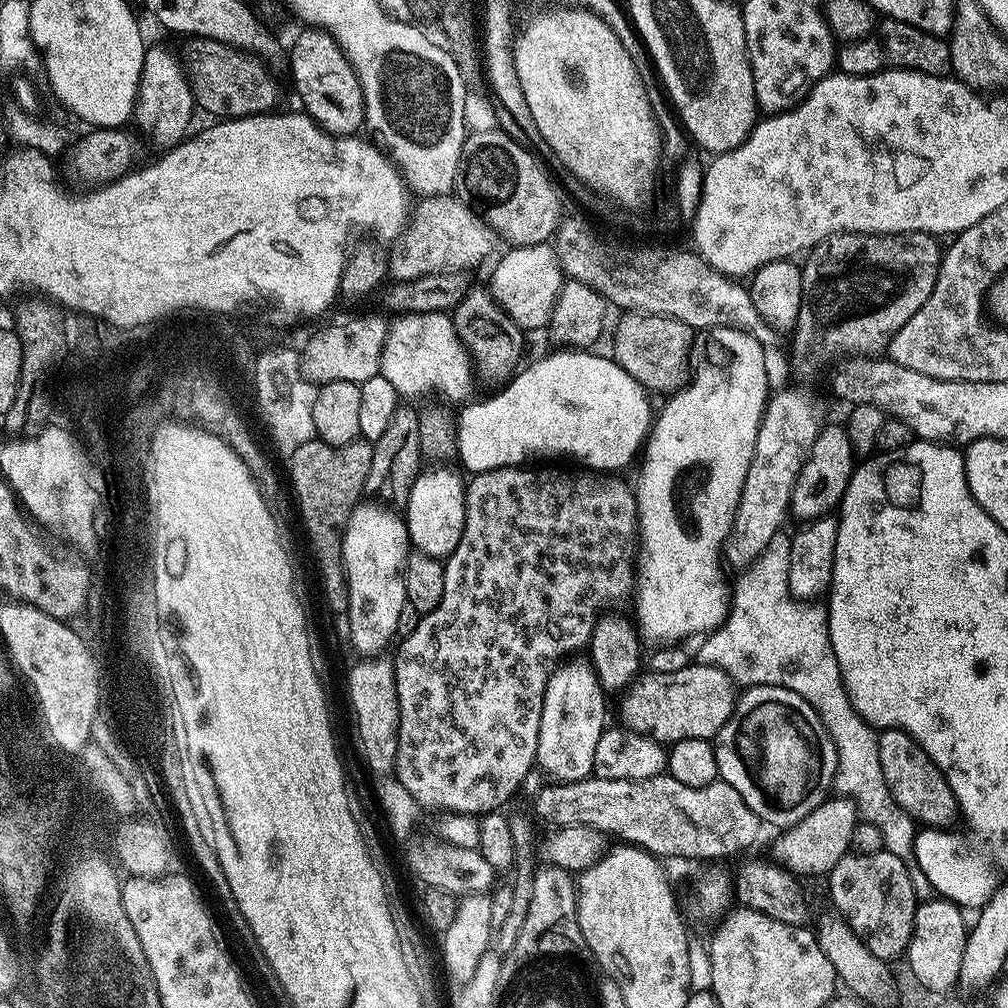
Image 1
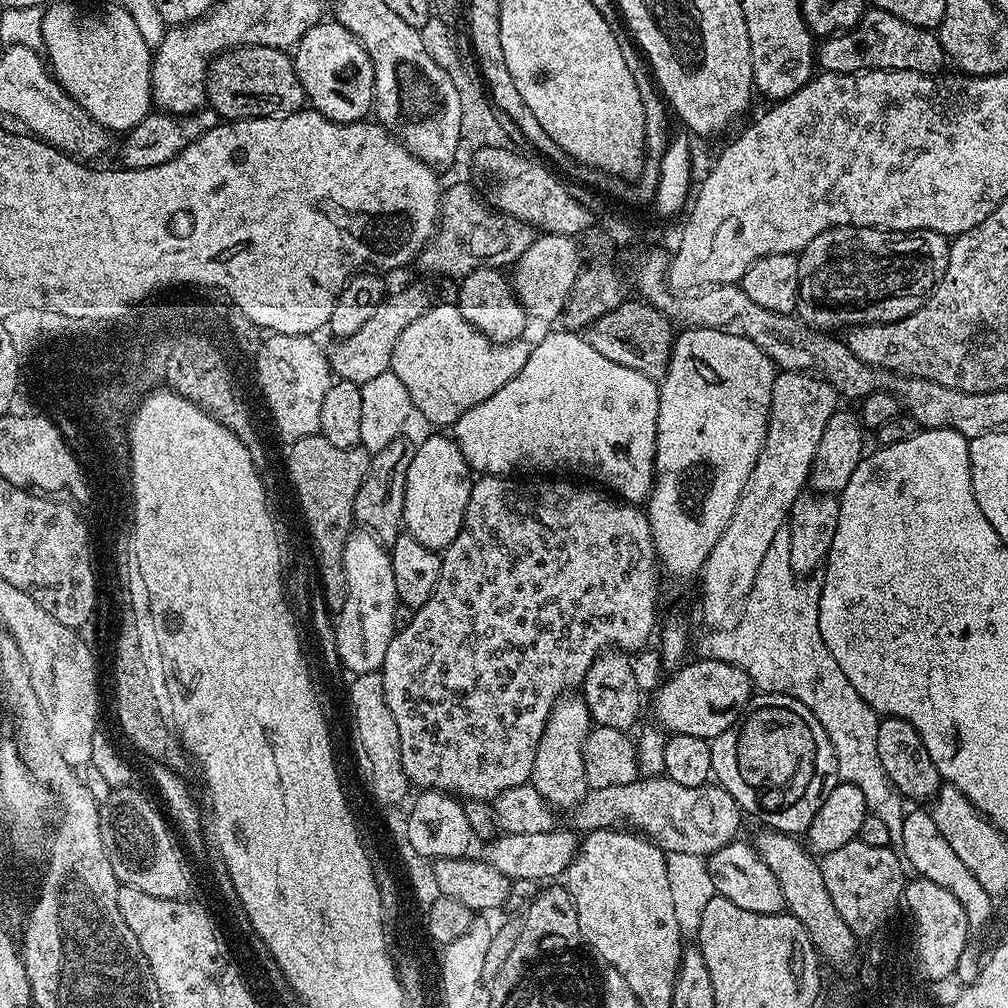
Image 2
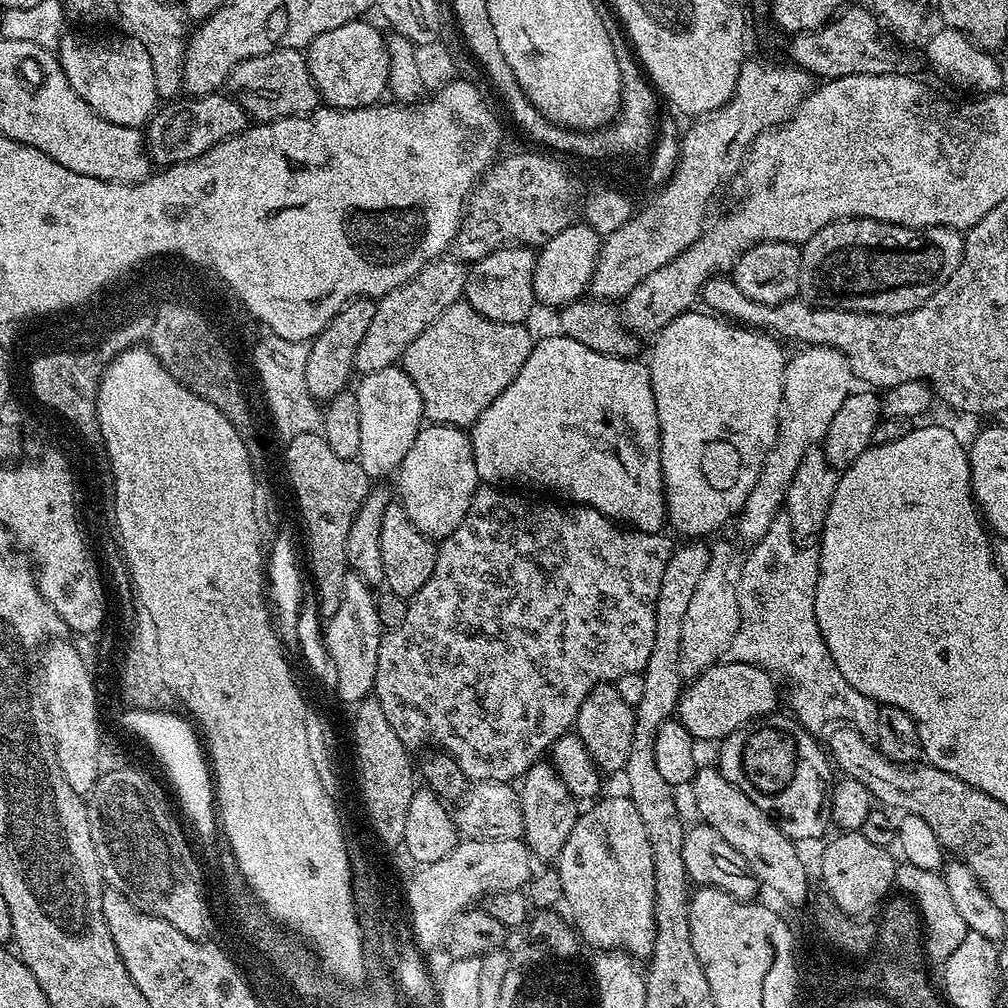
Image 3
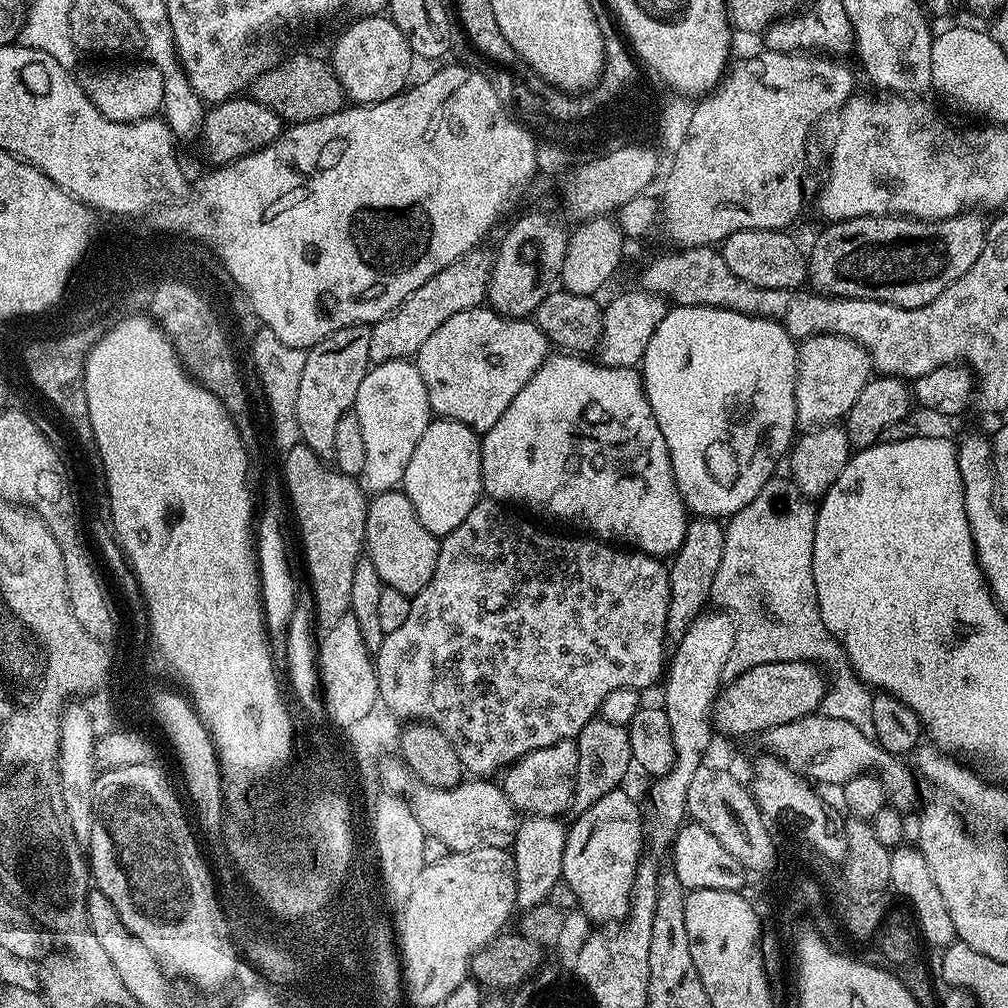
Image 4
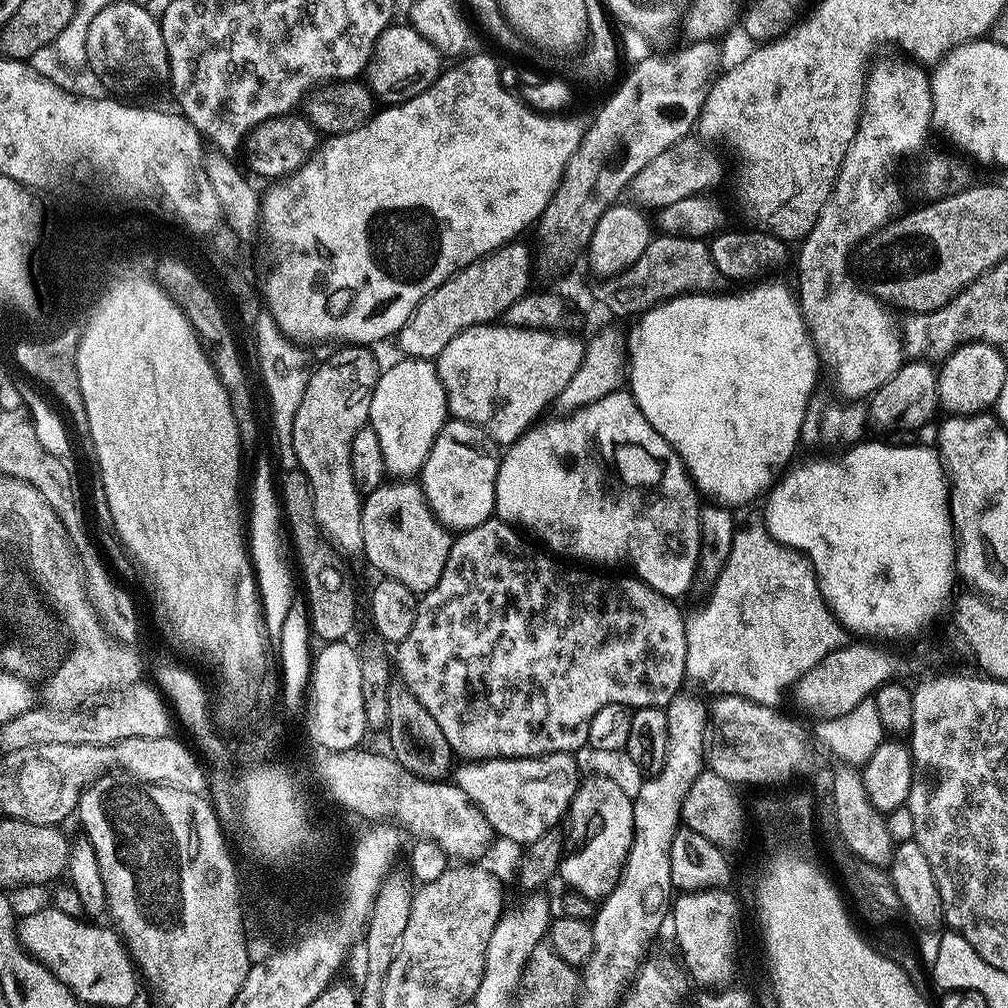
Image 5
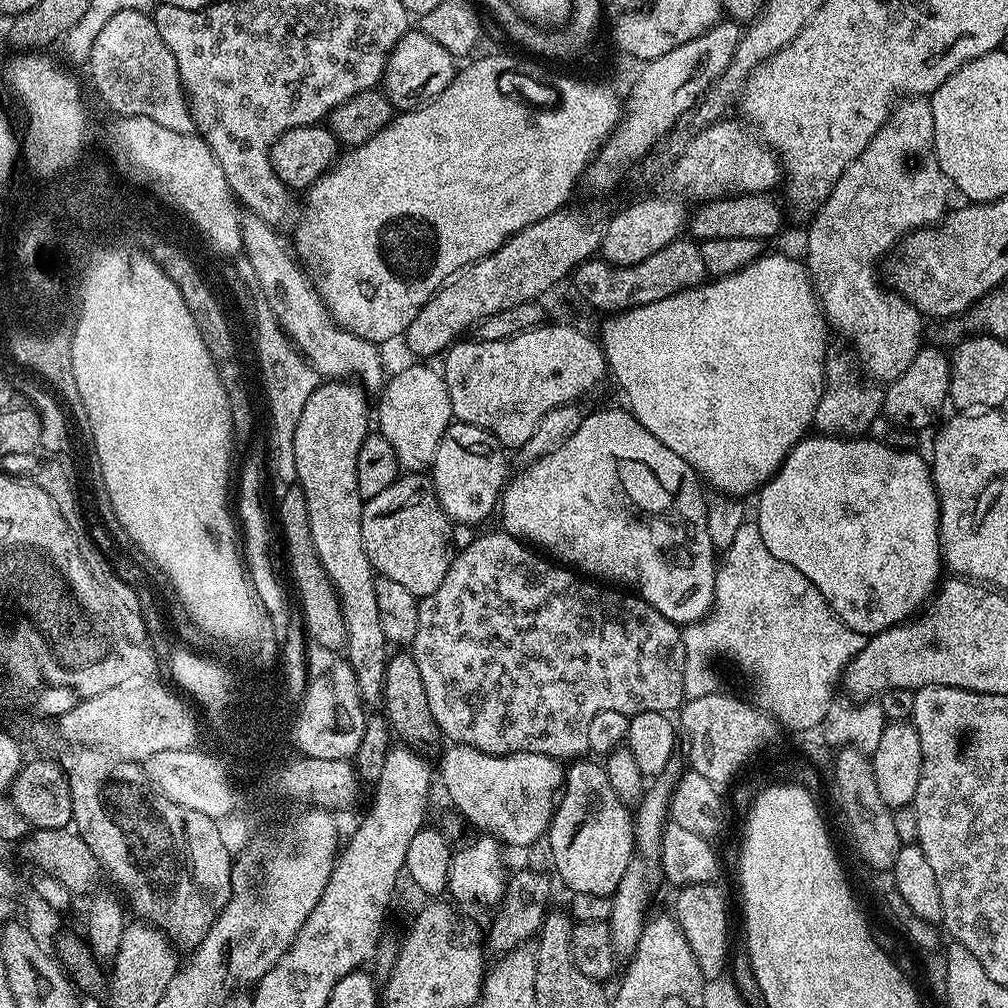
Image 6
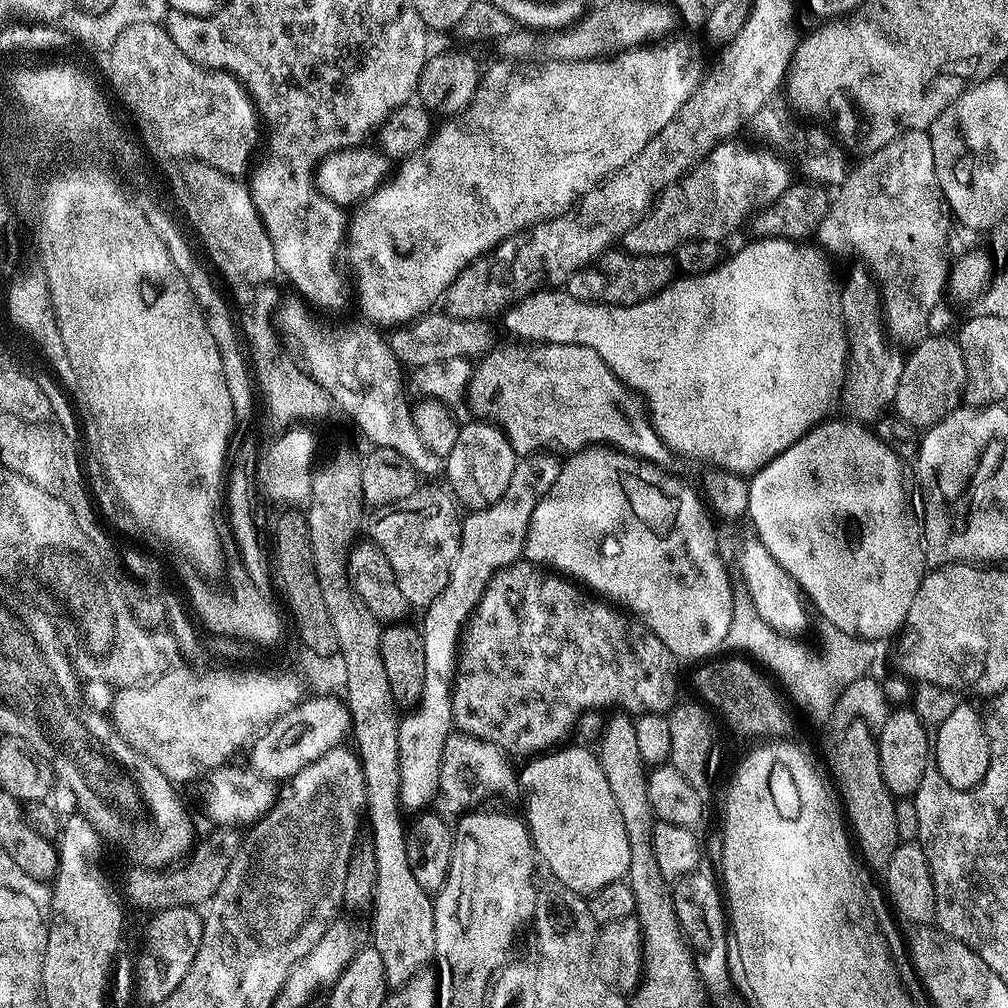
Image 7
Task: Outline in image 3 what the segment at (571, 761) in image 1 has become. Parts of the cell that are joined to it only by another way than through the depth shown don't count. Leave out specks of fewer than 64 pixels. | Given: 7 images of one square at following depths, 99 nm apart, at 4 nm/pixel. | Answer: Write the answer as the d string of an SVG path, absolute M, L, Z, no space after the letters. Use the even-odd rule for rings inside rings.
M548 762L533 764L519 781L518 791L524 819L522 837L524 843L527 844L537 861L555 861L560 855L562 846L566 846L566 838L570 838L570 830L574 830L574 822L582 811L581 805L568 791L564 780L556 773L555 768Z

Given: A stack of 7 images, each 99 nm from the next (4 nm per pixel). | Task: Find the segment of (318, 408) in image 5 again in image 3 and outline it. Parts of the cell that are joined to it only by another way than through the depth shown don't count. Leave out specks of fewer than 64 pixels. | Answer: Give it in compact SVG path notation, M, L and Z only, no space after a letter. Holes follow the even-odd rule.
M372 298L351 300L311 341L306 364L306 386L318 402L327 402L349 387L348 379L354 376L356 351L358 346L362 346L362 338L366 338L366 330L370 330L370 322L374 322L376 305L377 301Z

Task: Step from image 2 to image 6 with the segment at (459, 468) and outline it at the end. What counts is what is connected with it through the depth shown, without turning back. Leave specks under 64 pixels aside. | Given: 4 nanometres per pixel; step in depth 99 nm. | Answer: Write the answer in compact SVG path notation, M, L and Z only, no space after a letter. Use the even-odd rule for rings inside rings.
M459 422L448 425L430 465L430 479L436 488L438 502L449 520L457 525L476 524L497 511L510 476L508 460L504 455L504 445L484 428Z

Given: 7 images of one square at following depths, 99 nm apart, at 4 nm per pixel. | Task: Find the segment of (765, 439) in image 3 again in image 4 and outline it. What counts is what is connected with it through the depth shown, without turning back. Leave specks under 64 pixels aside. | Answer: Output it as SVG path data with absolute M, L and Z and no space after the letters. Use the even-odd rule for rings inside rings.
M701 304L672 306L665 311L662 322L658 322L650 342L644 348L642 361L644 393L650 402L650 410L654 410L654 418L658 418L658 430L662 430L662 438L666 438L666 446L674 470L674 482L682 494L684 506L689 513L696 516L730 518L738 510L746 507L756 497L758 490L762 490L764 483L772 479L777 471L776 463L779 462L780 456L789 455L794 437L798 432L794 398L797 351L797 341L777 320L767 320L762 316L747 316L729 308L707 308Z

